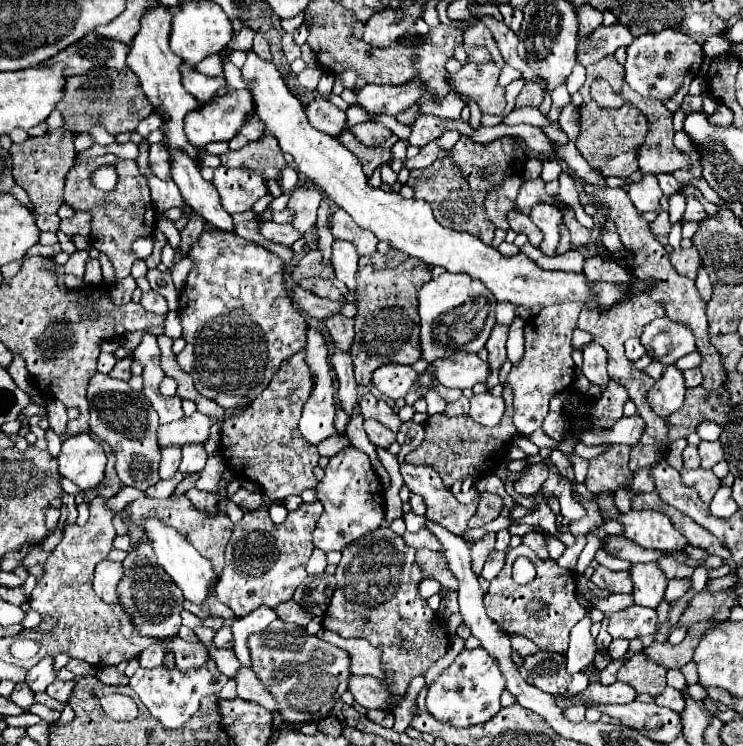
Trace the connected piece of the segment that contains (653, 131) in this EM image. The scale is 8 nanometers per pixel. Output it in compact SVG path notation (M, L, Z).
M623 84L623 92L617 94L617 100L613 100L613 102L619 102L619 106L623 106L623 104L635 104L635 106L641 108L643 114L647 114L647 118L649 118L649 134L647 134L647 138L645 138L645 142L643 142L643 148L639 150L639 168L641 168L645 174L661 174L661 172L671 174L671 172L675 172L675 170L679 170L679 168L687 168L687 160L689 160L689 158L685 158L685 154L679 152L679 150L673 146L673 134L675 134L675 130L671 128L671 116L673 116L673 114L671 114L659 100L639 96L639 94L633 92L627 84Z

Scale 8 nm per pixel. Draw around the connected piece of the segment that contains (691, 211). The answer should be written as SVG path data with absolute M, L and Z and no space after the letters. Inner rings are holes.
M689 196L687 198L687 210L685 210L685 220L687 222L691 222L691 220L695 220L695 222L699 222L699 220L703 220L707 216L707 212L705 212L705 208L701 206L701 202L695 198L695 196Z

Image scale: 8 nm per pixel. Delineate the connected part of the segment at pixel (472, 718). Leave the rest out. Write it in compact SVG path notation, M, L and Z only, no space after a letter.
M473 648L463 650L449 668L445 668L439 678L427 688L427 710L431 716L435 716L439 722L447 722L457 728L467 728L475 724L483 724L491 720L501 704L499 696L505 690L505 678L499 670L497 660L487 654L485 648Z

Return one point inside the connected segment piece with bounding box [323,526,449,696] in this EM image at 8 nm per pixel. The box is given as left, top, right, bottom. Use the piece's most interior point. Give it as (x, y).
(378, 578)

